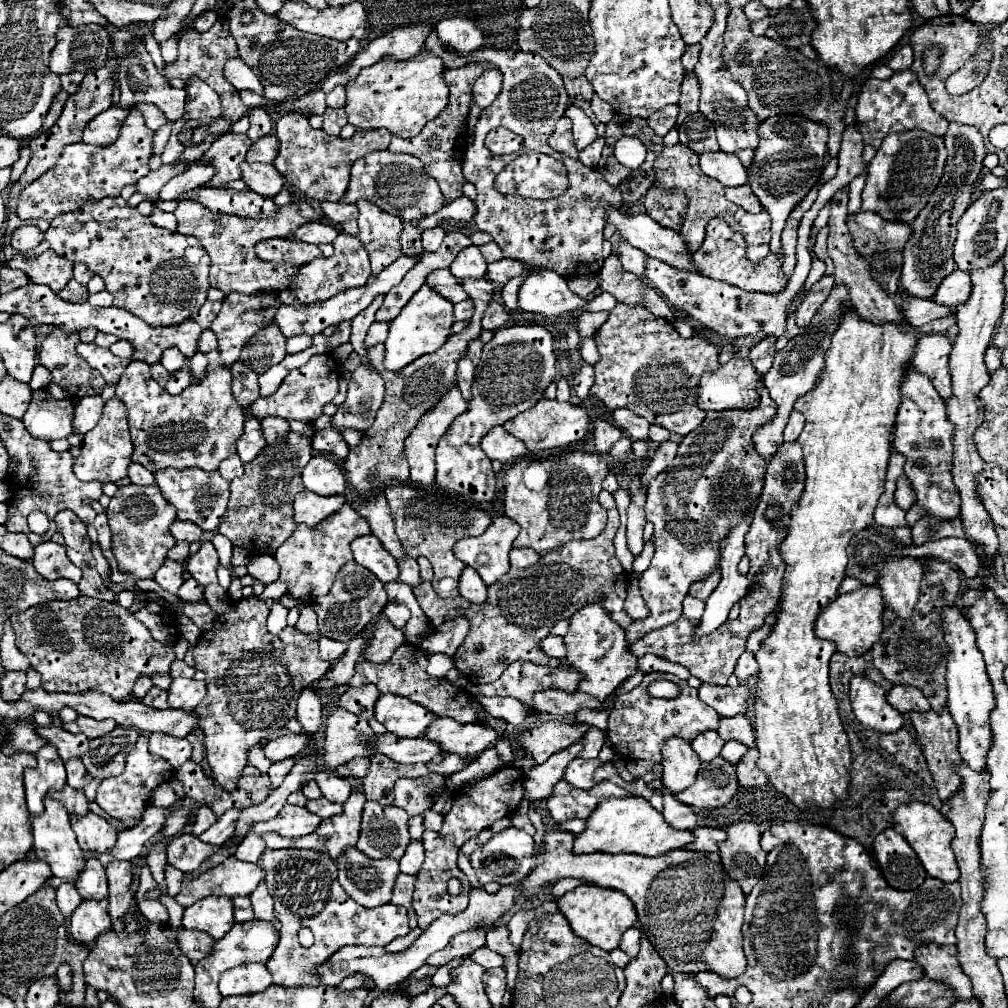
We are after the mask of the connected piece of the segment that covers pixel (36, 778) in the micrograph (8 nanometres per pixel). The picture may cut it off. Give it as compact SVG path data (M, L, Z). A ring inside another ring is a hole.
M43 747L35 753L37 769L25 769L25 795L29 817L39 817L43 813L43 799L49 789L61 791L67 783L65 767L55 747Z

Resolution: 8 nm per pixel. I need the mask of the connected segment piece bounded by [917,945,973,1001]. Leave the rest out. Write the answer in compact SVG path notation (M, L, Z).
M925 945L917 949L917 963L925 969L925 977L949 987L957 1001L973 999L971 981L957 961L957 947Z

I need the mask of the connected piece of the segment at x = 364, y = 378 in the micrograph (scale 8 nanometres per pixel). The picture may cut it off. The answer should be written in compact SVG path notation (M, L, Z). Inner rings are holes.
M357 367L347 391L347 405L341 405L331 417L331 427L335 431L355 429L365 431L373 425L375 413L381 407L385 395L383 379L373 367Z

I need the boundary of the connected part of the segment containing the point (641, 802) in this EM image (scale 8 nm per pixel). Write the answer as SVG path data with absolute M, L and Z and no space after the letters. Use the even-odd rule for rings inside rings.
M623 797L623 799L603 799L599 803L599 807L593 811L593 815L587 819L587 829L577 835L575 839L575 845L573 845L573 851L577 853L593 853L593 851L603 851L603 853L639 853L639 855L645 855L645 857L657 857L657 855L663 855L671 849L681 849L685 847L687 843L691 843L695 839L693 831L681 831L681 829L675 829L671 827L665 819L663 819L663 813L653 809L649 805L647 799L643 797Z

